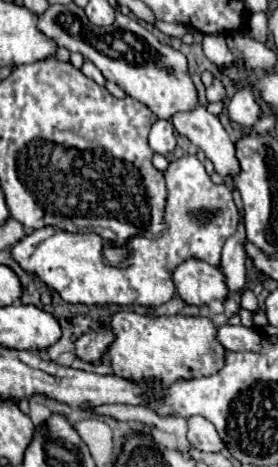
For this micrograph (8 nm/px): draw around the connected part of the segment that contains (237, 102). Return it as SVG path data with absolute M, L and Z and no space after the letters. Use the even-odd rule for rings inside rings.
M238 89L226 109L228 109L230 121L242 127L252 127L260 117L260 105L256 103L254 93L250 89Z

